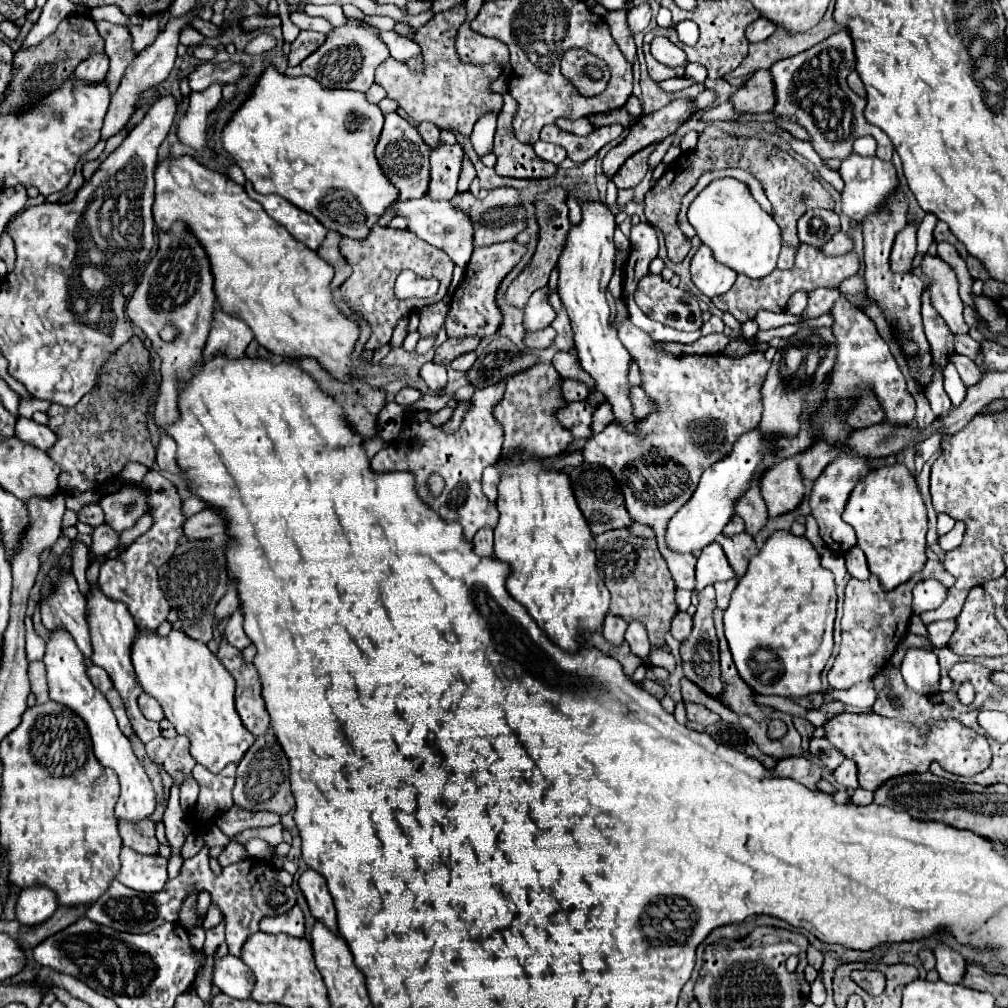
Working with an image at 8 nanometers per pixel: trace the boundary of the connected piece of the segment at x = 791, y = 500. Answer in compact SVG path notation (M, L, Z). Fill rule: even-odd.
M798 456L778 462L762 476L760 482L760 492L770 516L782 516L796 510L806 496L798 468Z

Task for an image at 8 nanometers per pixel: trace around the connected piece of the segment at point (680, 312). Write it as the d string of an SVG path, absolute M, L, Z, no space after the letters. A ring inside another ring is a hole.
M660 274L644 276L638 282L634 298L648 318L674 330L692 332L702 326L698 300L690 292L670 286L670 282L666 282Z

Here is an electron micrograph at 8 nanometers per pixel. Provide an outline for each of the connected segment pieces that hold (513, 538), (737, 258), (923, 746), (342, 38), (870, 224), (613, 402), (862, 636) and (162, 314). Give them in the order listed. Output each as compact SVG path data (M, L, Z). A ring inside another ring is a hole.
M500 454L498 464L500 520L494 528L494 556L512 568L506 588L554 644L574 652L580 646L580 630L600 628L610 604L608 588L596 570L590 526L574 500L566 470L546 468L540 458L512 464L512 454Z
M722 178L706 186L688 208L688 220L696 228L702 242L714 252L714 258L748 278L764 278L776 268L776 260L782 248L780 228L770 214L750 196L748 188L734 180Z
M844 712L830 720L826 726L826 738L850 760L858 764L858 782L864 790L876 790L886 780L904 774L922 774L932 762L938 762L944 770L958 776L974 776L990 766L992 750L986 736L966 728L954 718L930 720L928 736L918 732L918 726L910 722L900 722L894 718L884 718L878 714L850 714Z
M348 20L346 26L334 28L328 34L326 42L310 54L304 62L294 68L288 68L286 74L296 76L310 76L326 88L344 88L344 90L358 90L366 92L374 84L374 70L390 56L388 46L376 36L376 28L360 28L360 20Z
M898 184L898 192L894 192L894 196L890 196L890 204L886 204L886 208L882 208L882 212L878 212L878 216L866 216L866 222L862 222L862 230L864 230L864 278L866 278L866 286L868 286L868 298L876 300L876 304L882 308L884 318L890 322L894 332L902 334L902 340L914 340L920 346L920 354L918 358L910 360L910 374L916 374L918 368L926 368L930 366L932 358L930 358L930 344L924 336L924 328L922 328L922 318L920 318L920 296L924 292L924 282L914 276L914 274L906 274L906 276L898 276L890 270L890 250L894 244L894 236L896 232L900 232L908 222L906 222L906 212L908 212L908 196L904 194L902 186Z
M586 202L582 206L582 222L578 226L572 226L562 256L558 260L560 266L558 294L572 322L574 348L578 352L582 370L592 376L596 390L602 392L606 402L612 406L614 422L620 424L626 432L638 434L636 424L640 422L640 418L632 414L632 402L630 402L632 386L628 382L628 368L632 358L628 350L620 344L616 336L616 328L610 324L610 308L606 302L606 288L614 272L614 254L616 254L614 228L616 222L614 216L608 212L606 204Z
M928 552L928 562L922 568L918 576L912 576L906 584L886 592L878 584L878 576L870 576L868 580L856 580L850 578L846 586L846 600L844 600L844 616L842 616L842 646L840 654L834 660L832 670L828 672L828 682L836 690L846 690L854 686L856 682L872 680L882 666L878 664L888 664L892 654L896 652L898 644L904 640L912 616L912 588L916 582L934 576L946 586L954 584L954 576L942 566L936 554Z
M176 222L170 226L170 230L158 232L158 238L160 238L158 252L144 268L142 280L134 290L126 306L126 312L130 320L146 332L154 350L162 358L162 366L160 366L162 384L160 384L160 396L154 412L154 420L160 426L178 420L176 378L186 380L190 376L192 366L202 358L202 350L212 324L212 310L216 306L216 294L214 294L214 278L212 278L206 250L202 248L200 240L192 236L190 228L186 228L184 222ZM166 324L174 324L180 330L178 338L174 338L172 342L162 342L158 336L158 332Z

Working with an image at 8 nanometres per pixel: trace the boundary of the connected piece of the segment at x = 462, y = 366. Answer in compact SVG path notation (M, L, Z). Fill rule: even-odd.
M468 352L468 354L462 354L462 356L454 358L454 360L450 362L450 366L452 366L454 370L466 372L466 370L468 370L468 368L474 364L474 360L476 360L476 354L474 354L474 352Z

